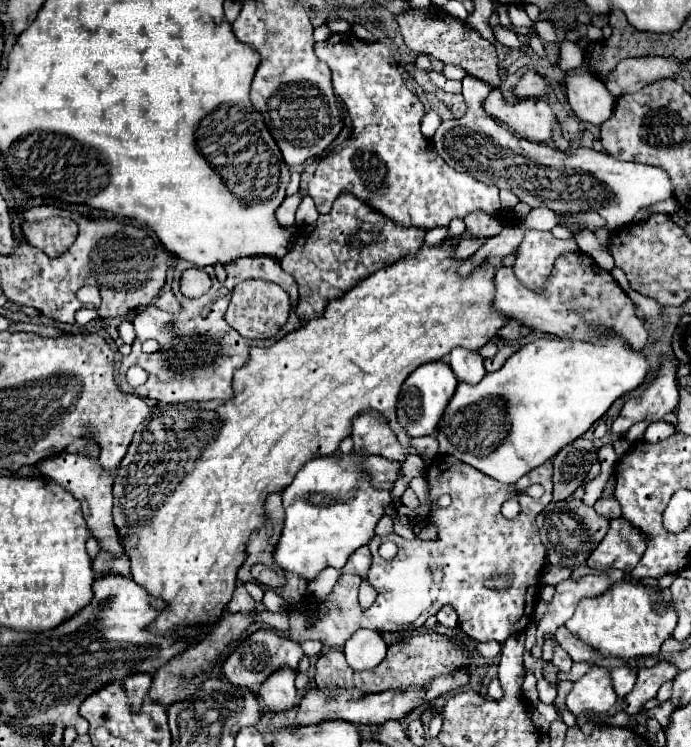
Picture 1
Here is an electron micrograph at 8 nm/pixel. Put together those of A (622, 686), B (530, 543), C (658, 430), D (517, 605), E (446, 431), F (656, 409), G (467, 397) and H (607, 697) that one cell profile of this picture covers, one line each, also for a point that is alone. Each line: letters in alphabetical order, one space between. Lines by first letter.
A
B D
C
E G
F
H

